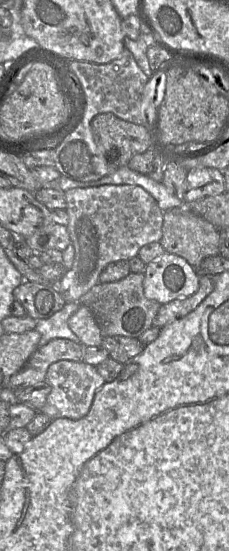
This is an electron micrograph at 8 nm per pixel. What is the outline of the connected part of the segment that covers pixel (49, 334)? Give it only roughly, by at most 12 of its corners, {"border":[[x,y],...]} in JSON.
{"border":[[67,302],[50,317],[36,320],[42,347],[55,338],[79,342],[68,320],[80,306]]}

